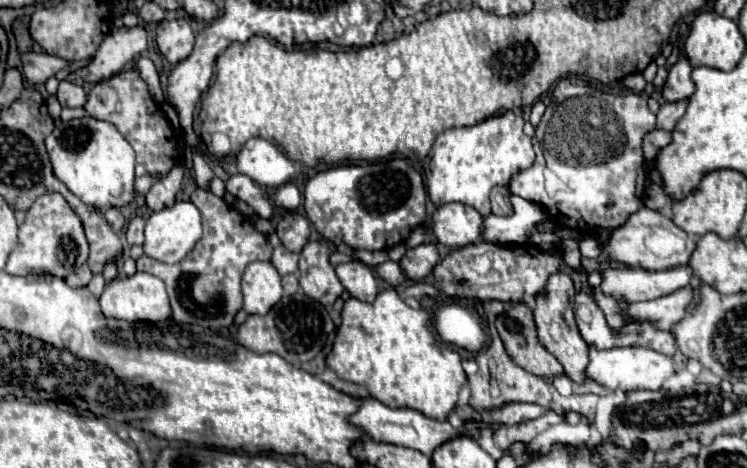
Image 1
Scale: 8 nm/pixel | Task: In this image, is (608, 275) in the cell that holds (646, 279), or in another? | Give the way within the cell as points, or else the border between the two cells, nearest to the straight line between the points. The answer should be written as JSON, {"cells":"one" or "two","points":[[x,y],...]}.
{"cells":"one","points":[[627,282]]}

